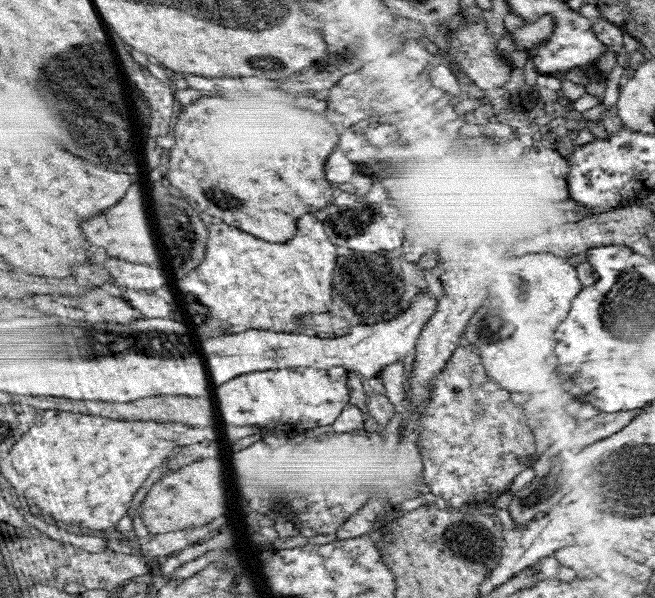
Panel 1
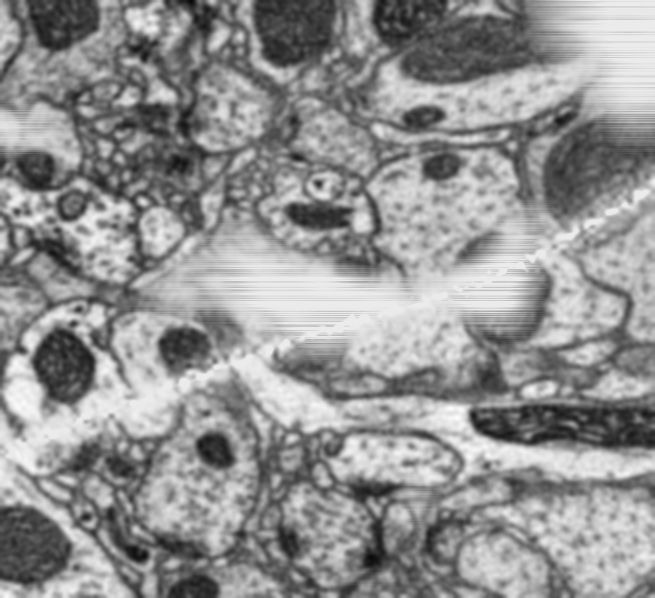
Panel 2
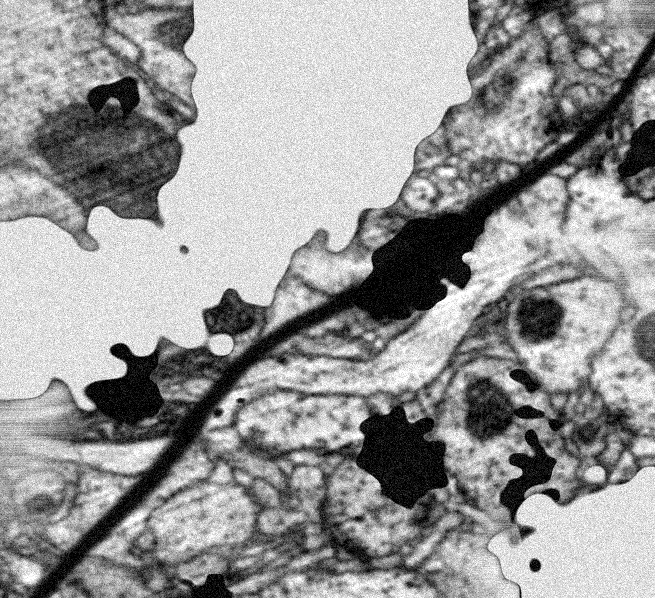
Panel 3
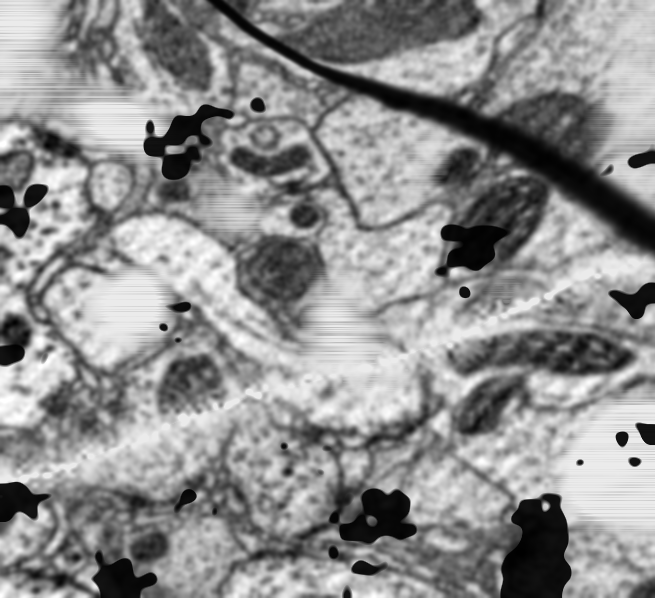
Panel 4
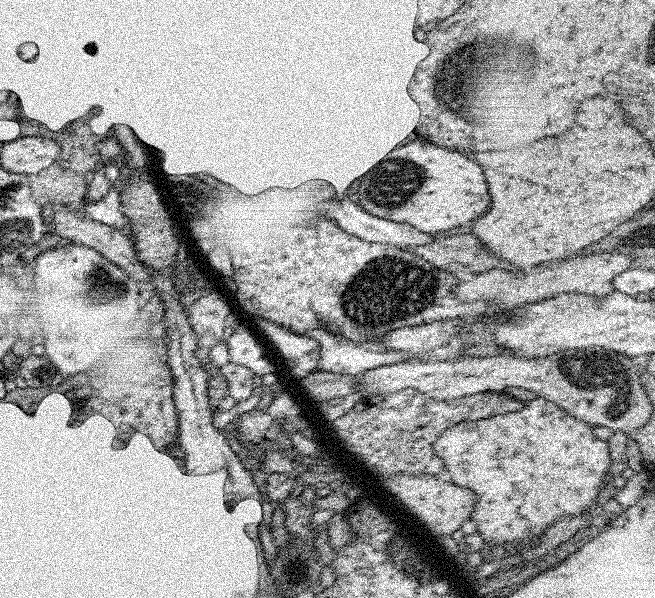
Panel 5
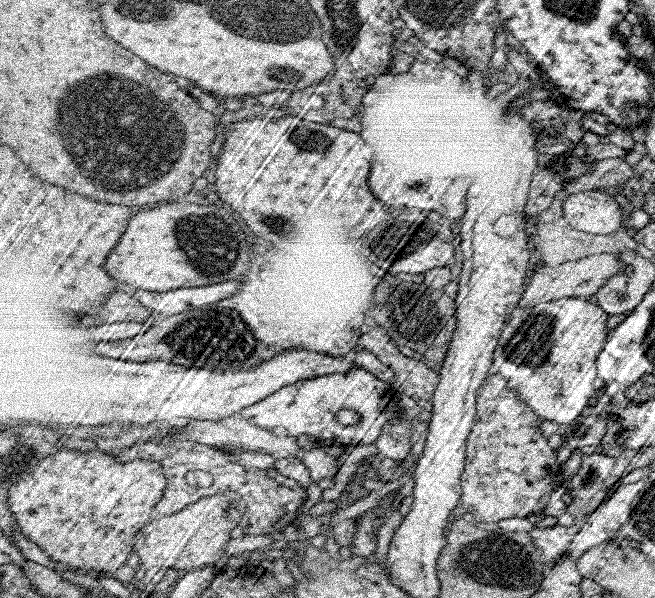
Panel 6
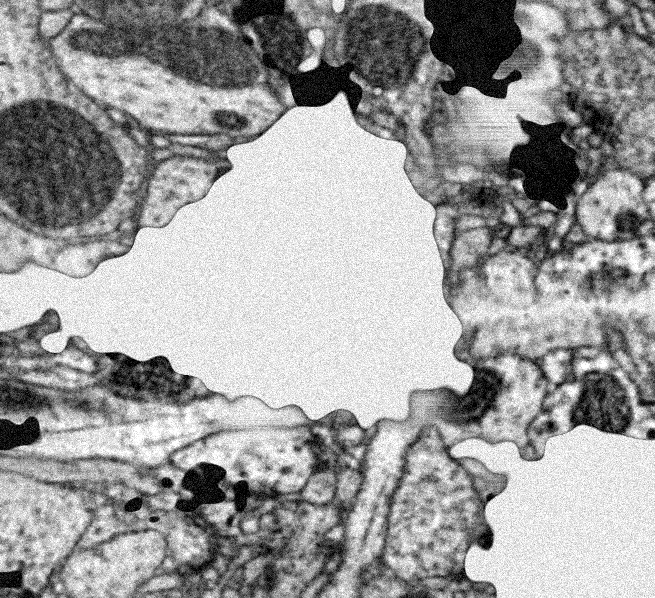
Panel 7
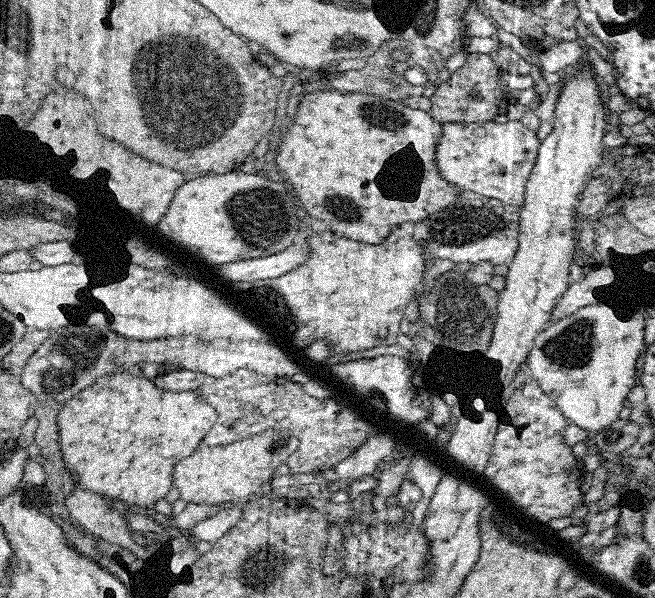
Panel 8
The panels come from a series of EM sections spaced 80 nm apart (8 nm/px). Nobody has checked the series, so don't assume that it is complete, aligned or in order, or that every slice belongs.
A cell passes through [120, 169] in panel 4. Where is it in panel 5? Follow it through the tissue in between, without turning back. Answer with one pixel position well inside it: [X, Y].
[24, 156]

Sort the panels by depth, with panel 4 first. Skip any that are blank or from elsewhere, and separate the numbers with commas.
4, 3, 2, 1, 7, 6, 8, 5

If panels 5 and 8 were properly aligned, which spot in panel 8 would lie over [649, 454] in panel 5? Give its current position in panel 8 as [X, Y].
[15, 427]

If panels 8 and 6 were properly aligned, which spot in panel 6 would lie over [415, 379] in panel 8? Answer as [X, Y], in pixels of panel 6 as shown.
[386, 384]

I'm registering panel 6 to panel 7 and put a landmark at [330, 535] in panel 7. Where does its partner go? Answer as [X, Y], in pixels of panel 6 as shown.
[404, 483]

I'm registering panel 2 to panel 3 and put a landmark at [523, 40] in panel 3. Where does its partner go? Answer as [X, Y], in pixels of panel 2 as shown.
[211, 43]

